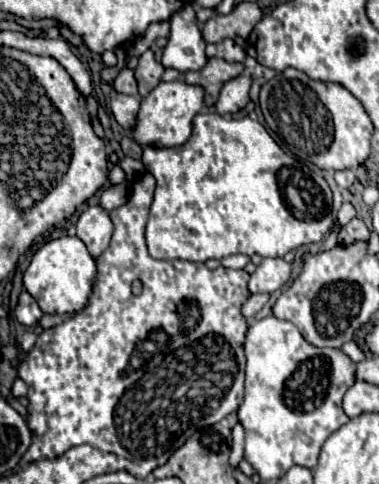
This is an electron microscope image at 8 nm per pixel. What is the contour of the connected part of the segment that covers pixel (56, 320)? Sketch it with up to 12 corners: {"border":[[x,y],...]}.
{"border":[[44,314],[39,323],[44,329],[60,325],[71,314]]}

